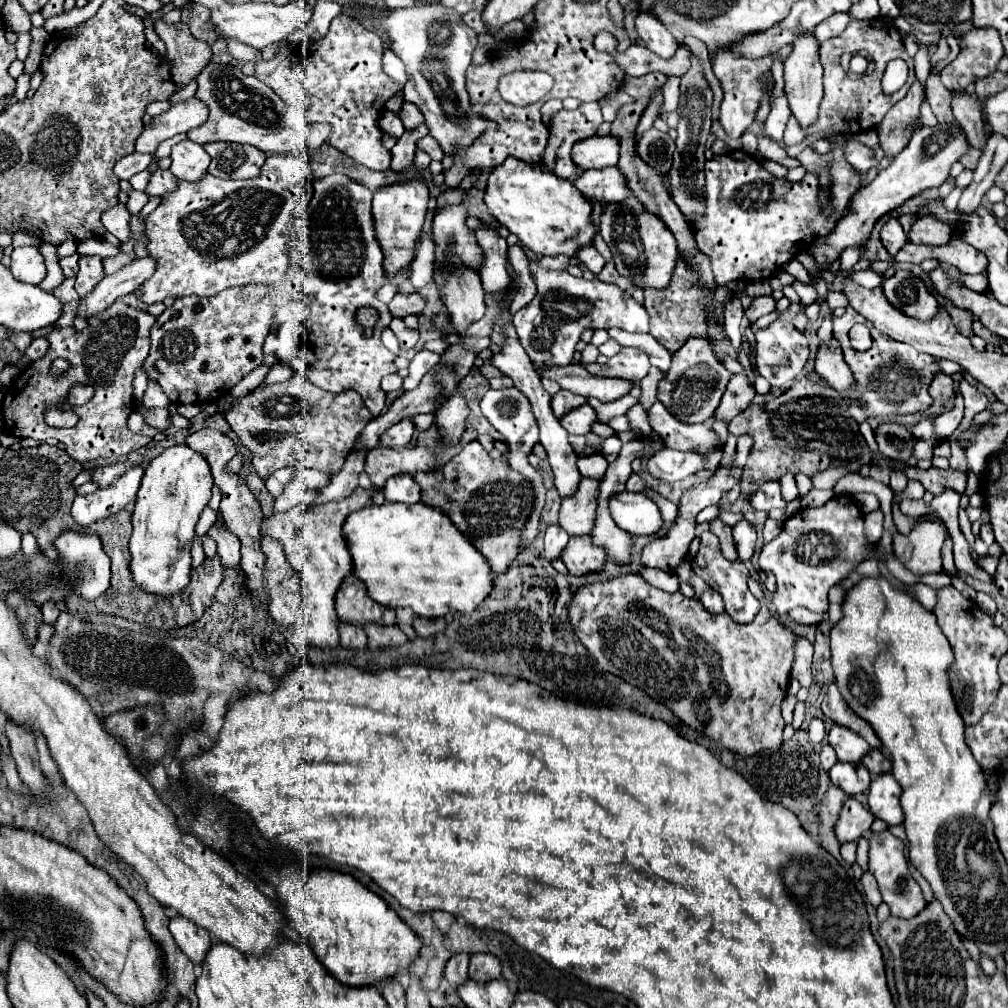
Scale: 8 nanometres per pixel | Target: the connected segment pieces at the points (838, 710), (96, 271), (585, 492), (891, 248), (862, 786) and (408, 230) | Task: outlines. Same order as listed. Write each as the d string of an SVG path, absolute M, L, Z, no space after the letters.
M832 682L830 688L828 688L828 694L826 694L824 702L822 702L822 712L824 712L824 716L830 718L834 724L840 724L840 726L846 726L846 728L858 732L872 748L882 748L882 744L880 744L876 732L872 730L872 726L870 726L866 720L862 720L860 716L856 716L856 714L848 708L848 704L844 702L844 698L842 698L840 692L838 692L836 682Z
M80 256L78 274L76 274L76 292L80 296L88 294L102 276L104 276L104 270L102 270L100 256Z
M582 478L572 496L562 500L558 524L570 534L590 534L598 510L602 478Z
M890 218L880 230L880 240L882 240L884 248L888 250L888 254L896 256L896 252L906 244L906 232L902 230L902 226L896 218Z
M836 762L830 768L830 780L834 786L842 788L846 794L854 796L854 794L862 794L868 790L870 786L870 772L860 764L860 762Z
M424 178L402 180L390 186L382 186L374 192L372 216L376 226L376 238L384 252L384 268L388 280L404 278L402 268L408 266L410 260L414 258L414 246L428 210L428 198L430 198L430 190L428 190L428 180Z

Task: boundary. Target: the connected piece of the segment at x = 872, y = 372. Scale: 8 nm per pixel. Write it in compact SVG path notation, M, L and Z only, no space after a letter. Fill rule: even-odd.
M848 306L848 308L846 308L846 314L844 314L844 316L840 316L840 317L833 316L832 317L833 336L840 343L841 349L843 351L844 360L848 364L848 366L850 366L850 370L852 370L852 372L854 372L854 376L856 376L856 380L858 380L858 392L856 392L856 398L860 398L860 400L858 400L858 402L860 402L860 406L862 406L862 408L864 408L864 410L866 410L866 416L868 416L868 418L878 418L878 416L884 416L884 414L890 414L890 412L896 412L896 414L906 414L906 412L918 412L918 410L924 410L924 408L926 408L926 406L930 406L930 404L932 404L932 398L930 398L930 394L928 394L928 384L930 384L930 380L932 380L932 374L934 374L934 372L938 372L938 366L936 366L936 362L934 362L934 358L932 358L932 356L928 356L928 354L922 354L922 352L916 352L916 350L914 350L914 348L912 348L912 346L908 346L908 344L900 344L900 342L896 342L896 340L890 340L890 338L888 338L888 336L884 336L884 334L880 334L880 332L878 332L878 330L876 330L876 328L874 328L874 326L872 326L872 324L870 324L870 322L866 322L866 324L868 324L868 326L870 326L870 334L872 334L872 348L870 348L870 350L866 350L866 352L858 352L858 350L854 350L854 348L852 348L852 346L850 344L850 338L848 335L852 326L854 326L854 324L858 324L858 322L866 322L866 318L864 318L864 316L860 316L860 314L858 314L858 312L856 312L856 310L852 310L852 308L850 308L850 306ZM894 394L902 394L902 400L886 400L886 398L888 398L888 396L890 396L890 398L894 398Z

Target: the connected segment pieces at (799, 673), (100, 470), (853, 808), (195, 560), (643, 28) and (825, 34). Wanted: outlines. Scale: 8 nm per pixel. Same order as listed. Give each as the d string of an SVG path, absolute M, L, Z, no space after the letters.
M798 636L794 642L794 664L792 664L792 676L798 678L798 682L808 688L812 684L812 652L814 646L804 636Z
M122 460L122 462L108 464L108 466L92 468L92 470L90 470L92 482L94 482L98 488L106 488L106 486L110 486L114 480L118 480L122 474L126 474L130 468L134 468L134 466L140 466L140 462L128 462L128 460Z
M848 798L844 802L844 808L840 812L834 830L840 844L844 844L850 840L858 840L866 830L870 830L872 822L874 822L874 814L868 808L864 808L858 800Z
M196 536L192 542L192 566L198 568L204 560L206 560L206 556L204 556L204 548L202 548L202 538Z
M638 12L634 18L636 24L636 32L640 36L640 40L646 44L646 48L650 48L652 52L656 52L662 58L672 58L678 42L676 38L666 30L664 24L660 24L660 20L652 14L652 12Z
M848 12L832 14L830 18L822 20L822 22L816 26L816 30L814 30L816 36L814 36L814 38L820 40L818 44L822 44L822 42L826 42L826 40L830 40L830 38L834 38L834 36L840 36L852 20L854 20L854 18L852 18Z

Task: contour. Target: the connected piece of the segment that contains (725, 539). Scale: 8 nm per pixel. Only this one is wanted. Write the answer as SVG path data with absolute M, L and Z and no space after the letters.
M712 520L710 522L710 530L720 538L720 546L722 546L722 552L726 558L730 560L738 560L738 552L736 552L736 546L734 546L734 540L732 540L732 532L730 528L722 522L722 520Z

